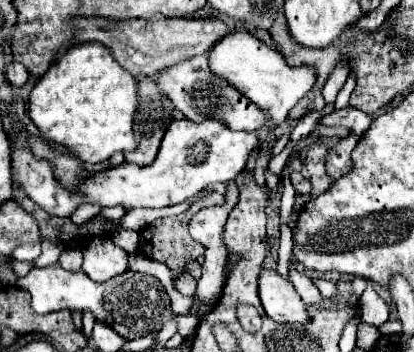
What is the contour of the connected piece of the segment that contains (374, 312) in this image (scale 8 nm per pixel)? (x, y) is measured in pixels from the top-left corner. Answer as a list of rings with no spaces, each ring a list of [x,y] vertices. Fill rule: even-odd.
[[[369,283],[369,287],[365,289],[365,293],[361,295],[359,305],[361,305],[361,321],[365,321],[365,323],[369,323],[369,325],[373,325],[373,327],[379,327],[381,323],[387,321],[387,315],[389,315],[387,305],[385,305],[385,301],[375,293],[375,289],[371,287],[371,283]]]

